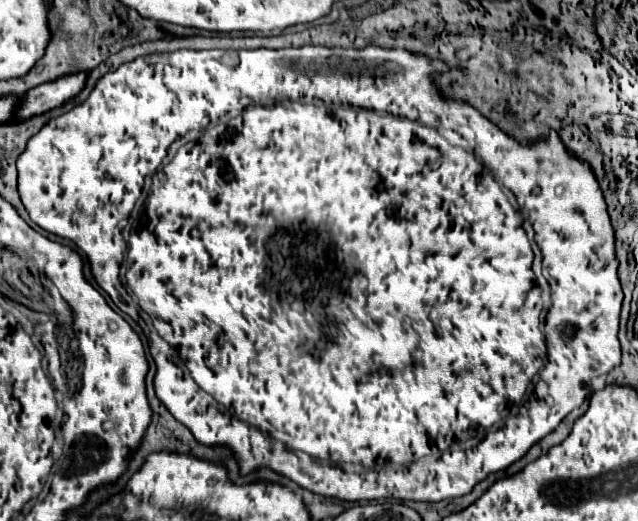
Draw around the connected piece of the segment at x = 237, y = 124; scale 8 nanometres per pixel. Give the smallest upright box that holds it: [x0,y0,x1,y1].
[16,45,622,503]

